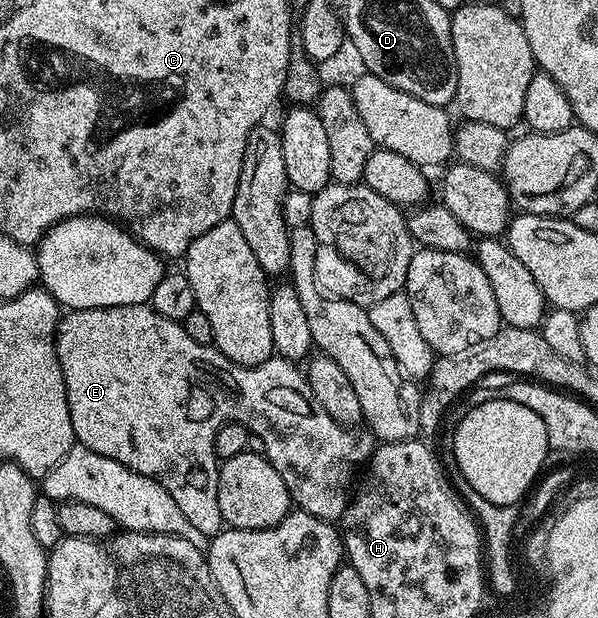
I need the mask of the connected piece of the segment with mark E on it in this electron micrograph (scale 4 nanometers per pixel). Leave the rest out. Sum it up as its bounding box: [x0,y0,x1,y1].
[54,304,376,537]

